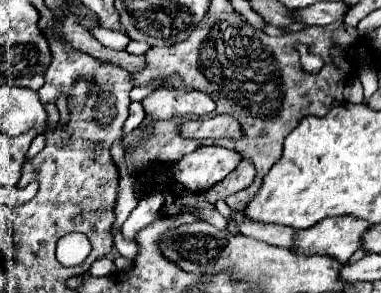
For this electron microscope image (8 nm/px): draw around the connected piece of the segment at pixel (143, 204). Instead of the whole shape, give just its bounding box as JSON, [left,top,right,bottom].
[121,194,163,240]

